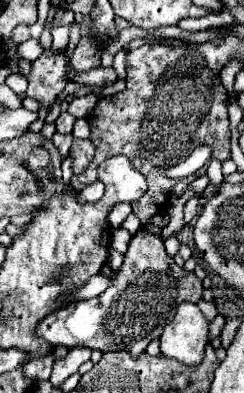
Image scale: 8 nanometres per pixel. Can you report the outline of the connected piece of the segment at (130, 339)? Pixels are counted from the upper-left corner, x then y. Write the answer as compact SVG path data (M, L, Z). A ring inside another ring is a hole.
M138 231L130 241L122 269L112 279L110 287L96 299L72 301L68 307L50 313L44 321L40 321L36 333L54 347L88 347L102 353L128 351L136 357L146 351L150 341L162 335L164 325L170 323L180 303L198 303L202 299L202 281L194 275L181 277L183 271L186 270L166 253L164 241L158 235ZM156 273L166 277L146 277Z

